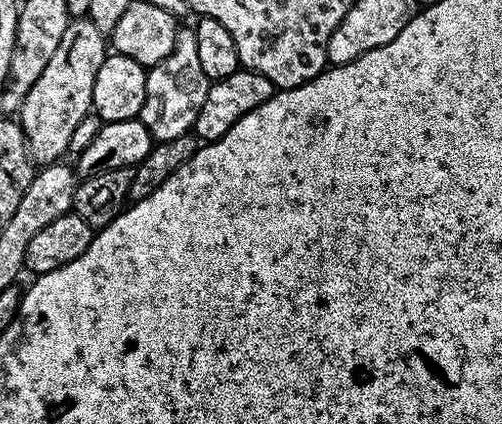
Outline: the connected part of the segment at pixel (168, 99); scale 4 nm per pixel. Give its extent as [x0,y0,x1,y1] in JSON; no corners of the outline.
[140,29,211,143]

